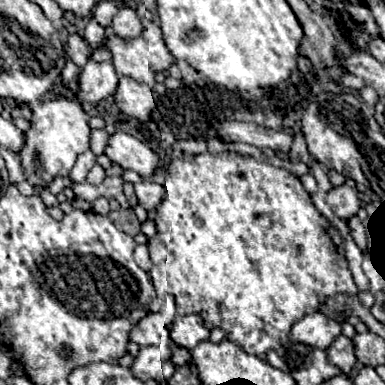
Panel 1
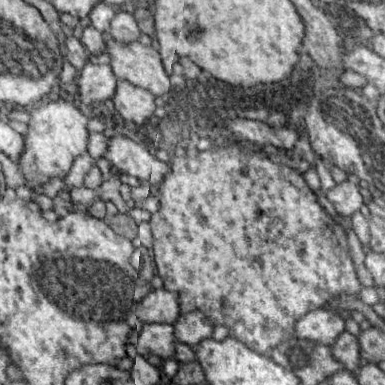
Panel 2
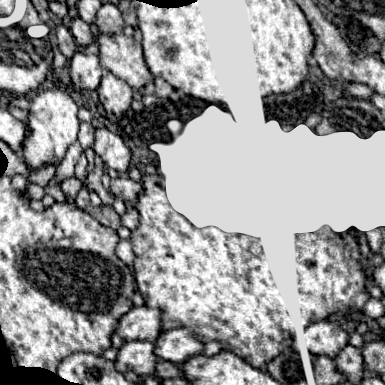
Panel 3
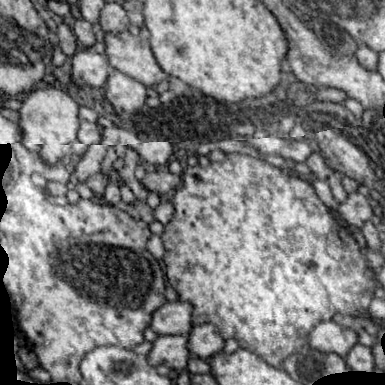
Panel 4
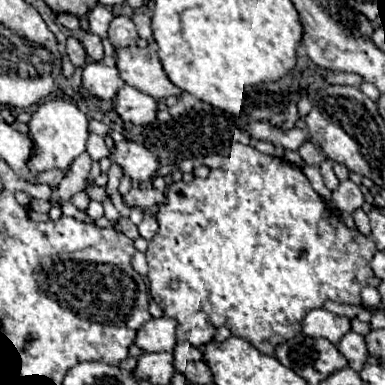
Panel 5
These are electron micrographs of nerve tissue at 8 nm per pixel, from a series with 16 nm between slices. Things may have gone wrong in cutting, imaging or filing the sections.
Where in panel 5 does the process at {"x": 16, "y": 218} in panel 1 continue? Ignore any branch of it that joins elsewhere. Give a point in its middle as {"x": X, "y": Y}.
{"x": 64, "y": 292}

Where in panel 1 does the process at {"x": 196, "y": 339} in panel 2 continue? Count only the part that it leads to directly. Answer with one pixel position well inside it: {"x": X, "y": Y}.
{"x": 188, "y": 331}

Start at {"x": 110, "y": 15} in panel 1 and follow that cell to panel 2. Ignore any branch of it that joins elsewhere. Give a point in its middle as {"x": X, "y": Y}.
{"x": 101, "y": 17}

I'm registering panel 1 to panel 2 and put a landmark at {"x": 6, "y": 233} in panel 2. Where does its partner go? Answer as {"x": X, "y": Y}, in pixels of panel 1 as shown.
{"x": 9, "y": 230}

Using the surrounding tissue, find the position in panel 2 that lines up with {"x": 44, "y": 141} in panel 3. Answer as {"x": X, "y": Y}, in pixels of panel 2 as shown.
{"x": 45, "y": 153}

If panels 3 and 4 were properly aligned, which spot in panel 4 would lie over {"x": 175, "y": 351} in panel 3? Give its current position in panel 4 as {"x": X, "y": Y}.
{"x": 203, "y": 346}

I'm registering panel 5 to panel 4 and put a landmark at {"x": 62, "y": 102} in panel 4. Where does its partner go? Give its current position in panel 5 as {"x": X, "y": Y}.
{"x": 71, "y": 114}

